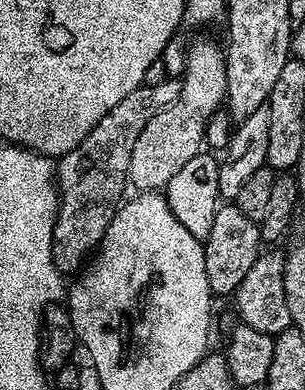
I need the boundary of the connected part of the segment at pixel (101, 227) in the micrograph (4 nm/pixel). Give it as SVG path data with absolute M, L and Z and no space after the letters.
M170 78L159 82L159 86L144 83L131 90L131 94L127 94L123 102L118 102L102 118L99 126L95 126L95 130L83 138L79 147L56 161L55 183L59 199L57 224L53 227L53 261L63 274L76 273L101 243L111 218L121 207L126 195L124 192L127 189L131 150L135 150L135 141L139 139L139 134L143 134L143 126L147 126L155 114L179 98L180 89L180 79Z

